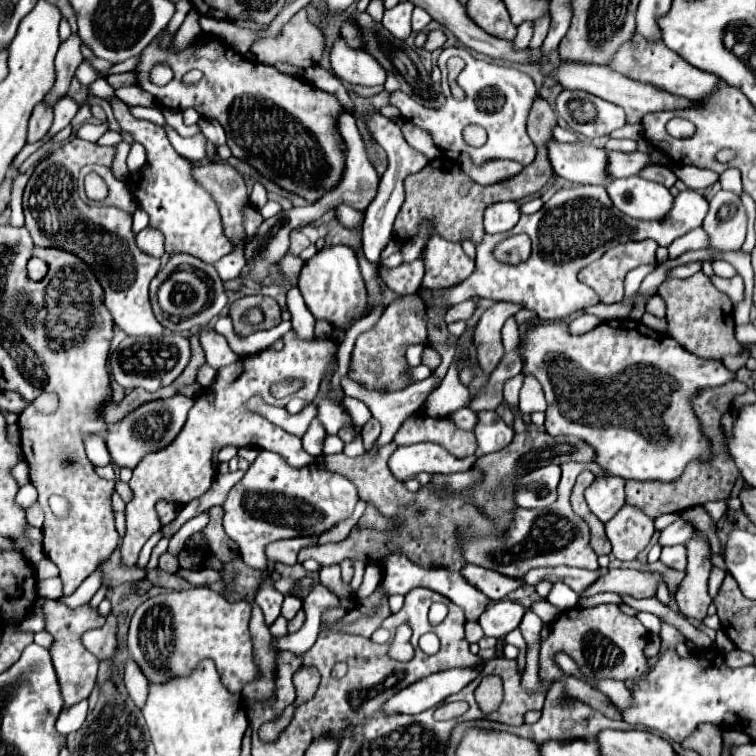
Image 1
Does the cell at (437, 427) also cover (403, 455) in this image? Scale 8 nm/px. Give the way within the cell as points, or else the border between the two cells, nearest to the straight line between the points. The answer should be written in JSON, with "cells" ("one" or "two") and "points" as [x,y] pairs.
{"cells":"two","points":[[397,445],[433,442],[434,444],[439,444],[456,458],[467,458],[468,456],[475,455]]}

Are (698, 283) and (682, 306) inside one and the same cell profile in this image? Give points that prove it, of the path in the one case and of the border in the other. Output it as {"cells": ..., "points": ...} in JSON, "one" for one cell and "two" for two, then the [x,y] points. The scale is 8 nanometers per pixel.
{"cells":"one","points":[[684,292]]}

